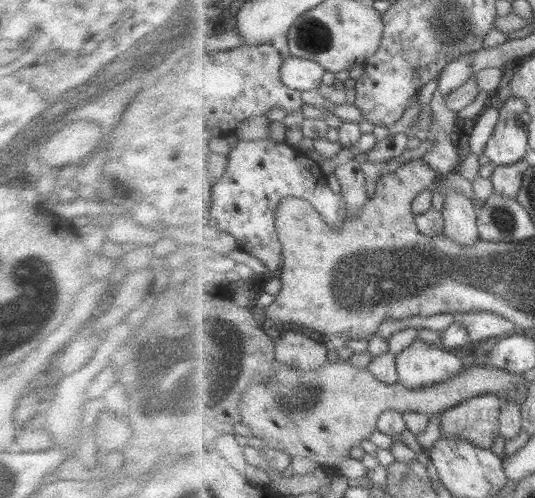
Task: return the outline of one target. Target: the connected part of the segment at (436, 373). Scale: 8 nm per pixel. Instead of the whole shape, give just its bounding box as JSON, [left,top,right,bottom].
[398,338,468,389]

